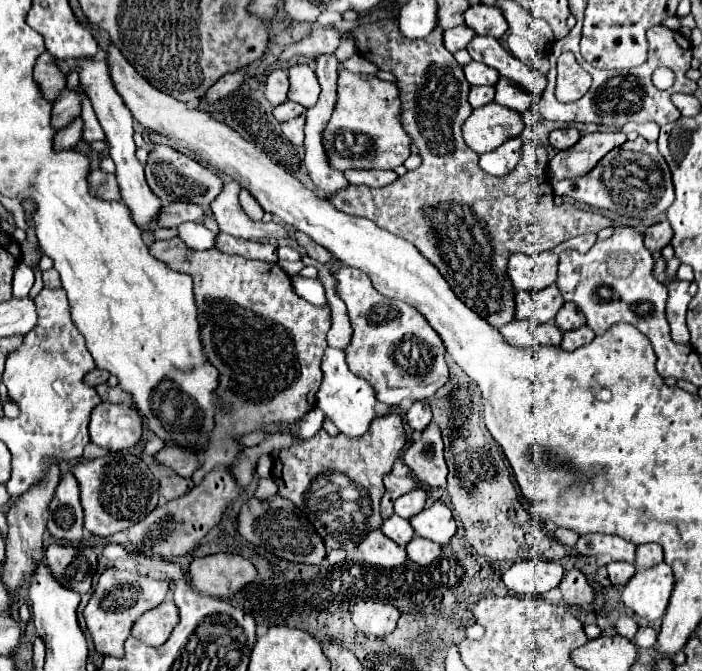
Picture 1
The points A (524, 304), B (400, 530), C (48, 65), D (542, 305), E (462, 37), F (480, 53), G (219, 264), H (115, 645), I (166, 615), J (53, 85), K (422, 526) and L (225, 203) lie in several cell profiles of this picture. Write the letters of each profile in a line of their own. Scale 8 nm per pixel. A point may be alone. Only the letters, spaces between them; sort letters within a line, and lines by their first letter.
A
B
C J
D
E
F
G
H
I
K
L

